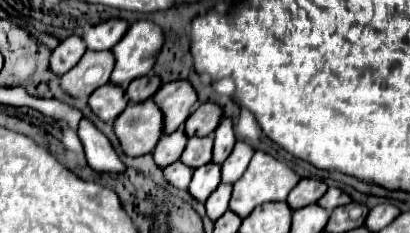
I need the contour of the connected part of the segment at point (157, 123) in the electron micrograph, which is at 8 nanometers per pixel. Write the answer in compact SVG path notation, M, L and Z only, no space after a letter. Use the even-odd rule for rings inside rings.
M152 99L130 103L126 111L114 121L114 131L126 155L146 155L154 151L156 143L164 135L164 115ZM130 119L138 119L138 123L130 125Z

